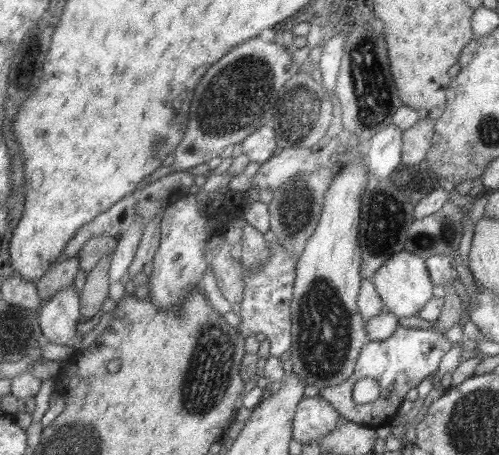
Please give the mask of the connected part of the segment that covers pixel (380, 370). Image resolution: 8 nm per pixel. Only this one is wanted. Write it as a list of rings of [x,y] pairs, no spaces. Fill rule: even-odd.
[[[398,326],[390,337],[383,340],[370,340],[363,345],[359,353],[353,374],[345,381],[333,387],[324,387],[318,395],[328,401],[341,418],[376,429],[387,426],[398,413],[399,404],[411,387],[429,375],[439,366],[440,360],[452,348],[445,335],[437,334],[432,329],[405,329]],[[362,377],[372,377],[380,387],[379,397],[369,404],[357,406],[352,400],[352,385]]]

